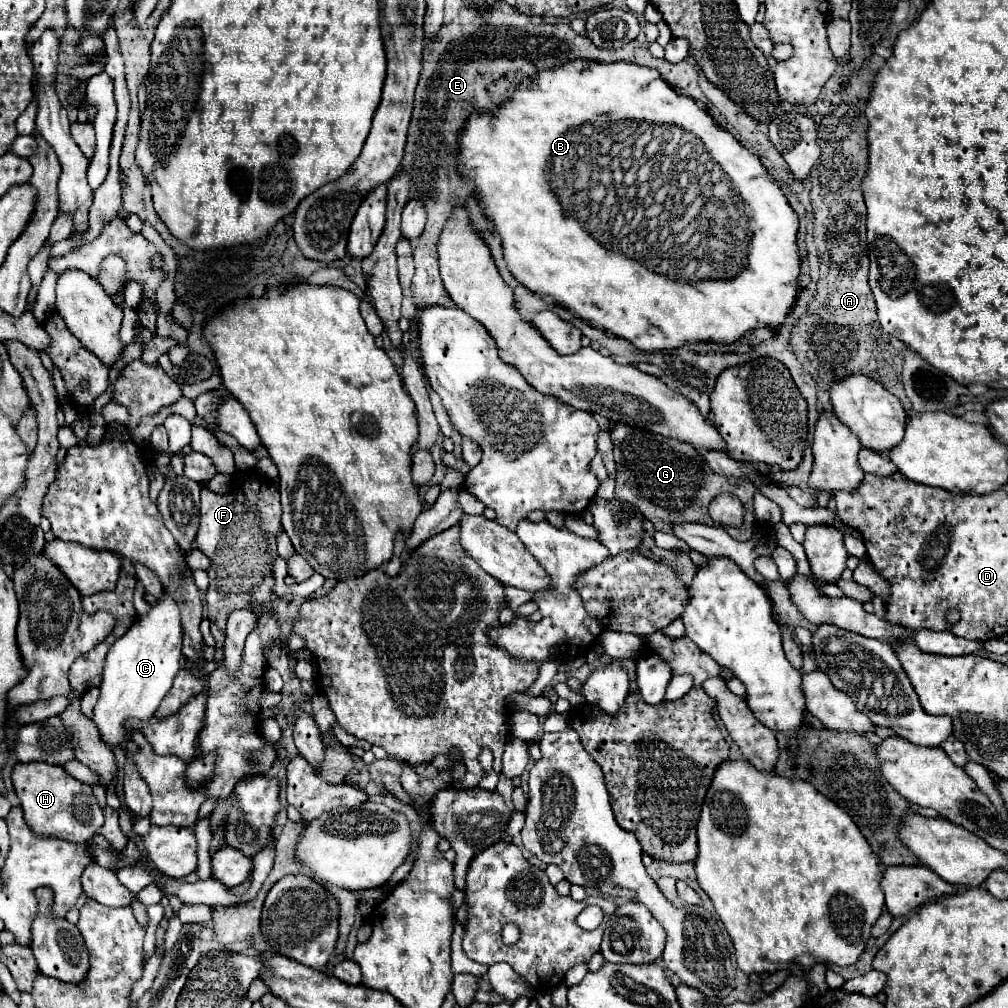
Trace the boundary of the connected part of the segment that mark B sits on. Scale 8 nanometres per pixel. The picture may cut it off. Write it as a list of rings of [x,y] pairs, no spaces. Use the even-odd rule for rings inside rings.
[[[572,60],[556,68],[546,68],[538,76],[524,78],[512,92],[512,98],[502,102],[498,110],[474,110],[468,116],[464,130],[460,130],[458,170],[460,176],[474,180],[480,208],[494,228],[498,228],[496,232],[502,240],[508,270],[522,286],[542,298],[552,298],[570,308],[592,326],[604,328],[614,336],[632,342],[642,352],[678,348],[688,342],[704,340],[730,344],[752,328],[782,324],[788,310],[794,306],[800,288],[800,258],[796,246],[798,218],[778,182],[766,172],[760,160],[748,148],[740,146],[730,132],[720,128],[704,108],[700,108],[690,96],[678,94],[668,86],[658,70],[626,62],[604,64]]]

